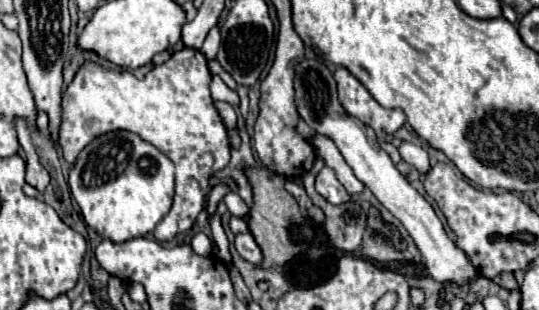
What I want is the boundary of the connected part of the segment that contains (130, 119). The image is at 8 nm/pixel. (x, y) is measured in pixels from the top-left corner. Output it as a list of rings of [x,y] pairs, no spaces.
[[[184,48],[182,52],[174,52],[162,66],[154,66],[142,80],[128,70],[112,70],[96,62],[84,62],[68,84],[66,96],[62,96],[60,148],[66,162],[74,164],[84,146],[114,130],[138,134],[174,162],[174,204],[154,228],[154,236],[160,242],[168,242],[176,234],[192,228],[200,212],[200,196],[206,196],[206,178],[228,166],[230,160],[228,134],[212,102],[210,80],[212,74],[204,54],[194,48]]]

